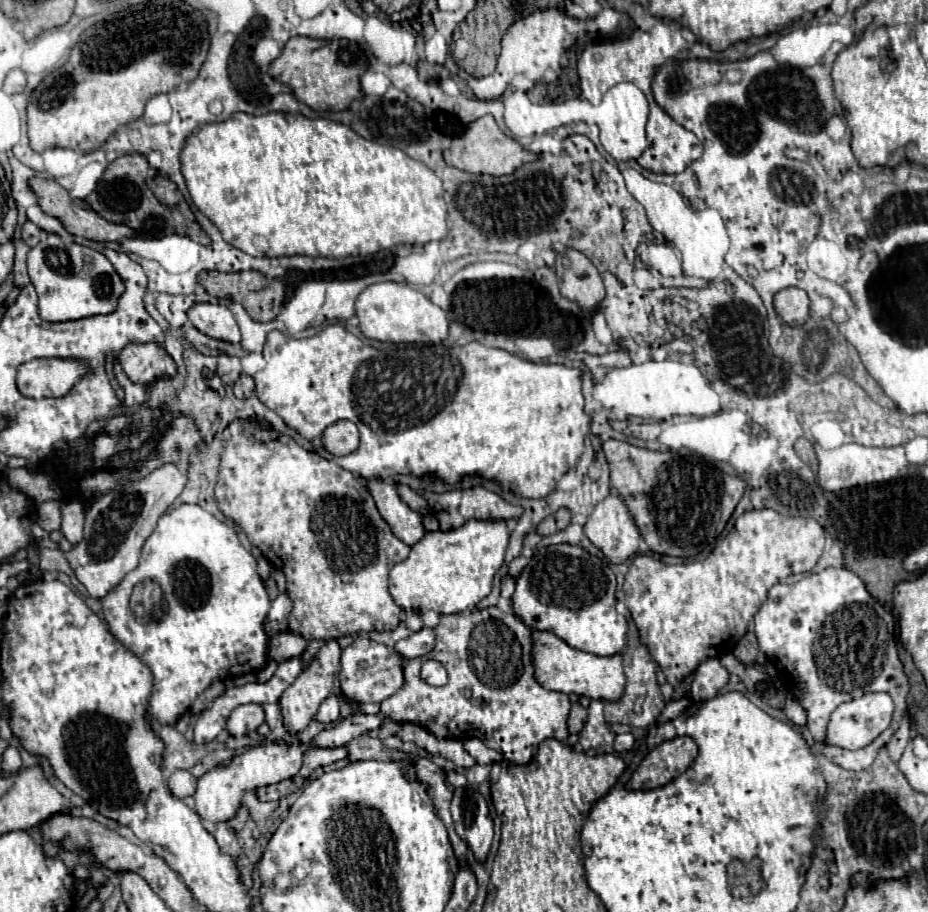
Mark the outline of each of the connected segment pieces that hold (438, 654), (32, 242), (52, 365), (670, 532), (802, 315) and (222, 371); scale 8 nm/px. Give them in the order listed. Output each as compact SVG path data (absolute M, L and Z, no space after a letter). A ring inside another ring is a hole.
M498 606L484 608L484 610L466 610L462 614L440 616L440 624L434 628L436 632L436 646L426 656L408 660L404 664L404 686L394 692L394 696L386 698L380 704L380 712L384 718L394 722L410 722L416 726L426 728L436 738L480 738L488 748L496 748L502 756L512 764L528 764L538 750L538 744L546 738L566 740L566 718L570 712L570 700L564 692L552 692L542 688L534 680L534 666L532 666L532 638L530 628L516 616L506 614ZM424 660L438 660L448 672L446 686L430 686L420 678L420 666Z
M28 220L28 222L24 222L24 226L22 226L22 240L24 240L28 246L36 246L36 244L40 242L40 232L42 232L42 230Z
M40 358L20 366L18 390L28 398L66 396L74 384L90 372L86 360L62 360L62 358Z
M606 440L602 450L610 464L612 490L624 498L640 534L658 554L690 558L712 546L746 490L740 476L730 476L700 456L688 460L674 452L638 448L622 440Z
M786 288L774 296L778 316L790 326L802 326L810 316L810 298L800 288Z
M226 354L218 356L218 376L222 378L222 382L234 384L238 380L240 372L242 372L242 368L240 368L240 360L236 356L226 356Z

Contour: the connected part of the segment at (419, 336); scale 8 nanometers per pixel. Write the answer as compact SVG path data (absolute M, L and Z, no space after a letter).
M380 282L368 286L356 300L360 330L370 340L380 342L438 342L448 336L446 312L422 292L400 282Z

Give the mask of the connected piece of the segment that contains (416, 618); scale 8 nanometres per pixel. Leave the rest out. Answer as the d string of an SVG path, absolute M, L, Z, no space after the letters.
M408 610L406 612L406 616L404 616L404 622L406 622L406 626L410 628L410 630L420 630L420 628L424 628L424 622L422 622L422 614L420 614L420 610Z

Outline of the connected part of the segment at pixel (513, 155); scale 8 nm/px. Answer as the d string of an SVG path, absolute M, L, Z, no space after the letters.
M484 116L476 122L472 122L468 126L468 130L458 136L452 146L444 152L444 160L458 168L458 170L464 170L464 172L472 172L472 174L490 174L490 176L504 176L504 174L510 174L514 172L516 168L520 168L522 164L528 164L528 162L534 162L538 160L538 154L526 150L520 142L516 142L514 138L506 136L494 116Z

